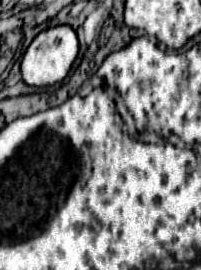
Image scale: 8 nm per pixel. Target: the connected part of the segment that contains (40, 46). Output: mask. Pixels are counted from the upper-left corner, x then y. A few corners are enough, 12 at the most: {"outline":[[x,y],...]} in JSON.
{"outline":[[70,25],[34,37],[20,65],[34,87],[68,75],[78,37]]}

